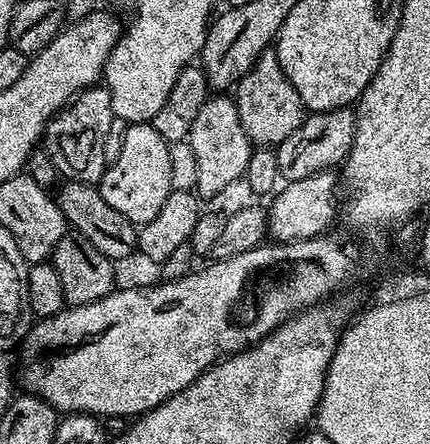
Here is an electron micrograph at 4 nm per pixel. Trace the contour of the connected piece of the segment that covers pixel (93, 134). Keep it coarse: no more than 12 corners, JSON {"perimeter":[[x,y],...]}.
{"perimeter":[[105,86],[78,93],[46,128],[59,177],[97,185],[116,117]]}

